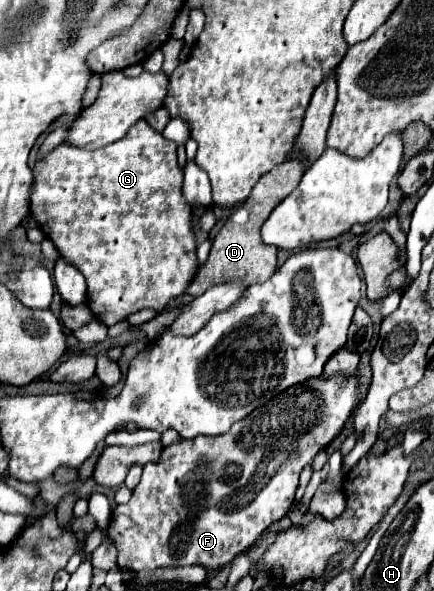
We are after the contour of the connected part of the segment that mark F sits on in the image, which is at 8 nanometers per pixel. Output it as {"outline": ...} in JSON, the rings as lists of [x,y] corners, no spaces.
{"outline":[[[333,375],[333,377],[315,377],[303,383],[297,383],[289,389],[285,389],[281,395],[273,397],[269,403],[257,407],[251,415],[247,415],[245,419],[241,419],[239,423],[235,423],[227,433],[221,433],[217,437],[195,437],[195,439],[181,439],[179,443],[173,443],[169,447],[163,449],[161,459],[157,463],[147,463],[143,467],[143,475],[139,485],[133,489],[131,499],[125,505],[117,505],[109,523],[109,537],[115,541],[115,547],[119,551],[119,567],[127,567],[133,571],[149,571],[155,567],[183,567],[183,565],[205,565],[209,571],[213,569],[221,569],[225,565],[231,563],[231,559],[235,555],[239,555],[241,551],[245,551],[249,545],[253,545],[257,541],[257,537],[275,521],[279,521],[289,507],[293,505],[295,499],[295,487],[299,483],[299,473],[303,471],[303,467],[319,453],[323,451],[343,429],[345,421],[349,419],[349,415],[353,413],[355,405],[357,405],[357,397],[359,397],[359,379],[357,375]]]}

